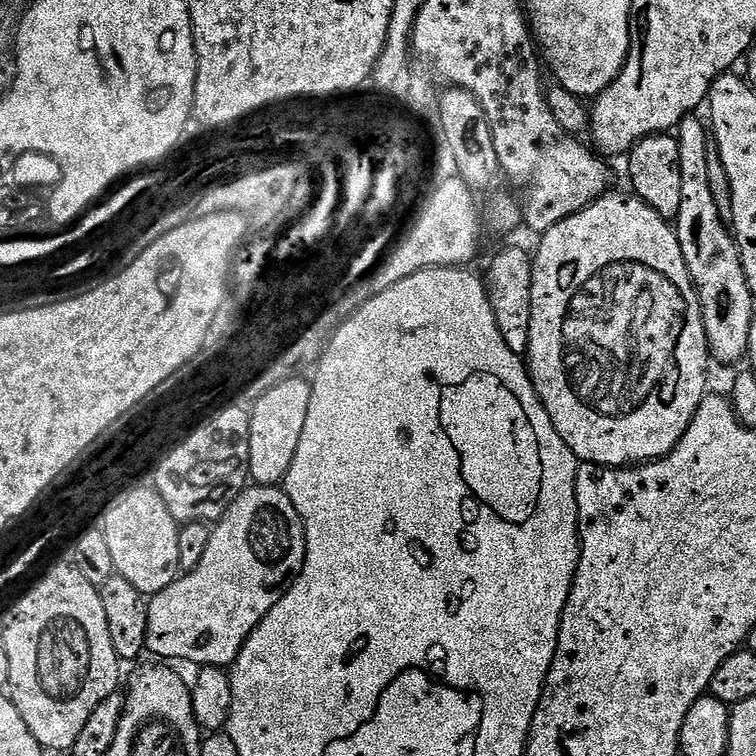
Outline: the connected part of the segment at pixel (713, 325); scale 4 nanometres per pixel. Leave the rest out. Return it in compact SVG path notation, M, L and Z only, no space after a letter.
M699 115L687 116L678 129L678 162L682 170L682 206L678 206L678 214L674 221L676 237L682 246L682 258L686 258L686 270L696 288L698 302L702 310L702 322L708 339L708 350L713 361L721 360L724 364L736 364L748 355L750 342L750 326L754 322L752 316L752 300L754 293L746 282L746 274L742 266L740 249L736 246L729 225L722 222L714 203L713 192L709 187L709 163L707 154L710 149L710 128L699 120Z

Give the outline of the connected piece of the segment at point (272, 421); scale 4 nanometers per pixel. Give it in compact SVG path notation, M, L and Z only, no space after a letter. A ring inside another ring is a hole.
M296 376L266 390L251 405L248 475L257 485L283 485L286 474L290 470L290 462L294 462L294 454L298 454L298 442L302 442L302 430L306 426L306 414L310 414L311 397L311 383L307 379Z

